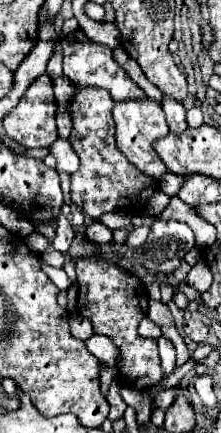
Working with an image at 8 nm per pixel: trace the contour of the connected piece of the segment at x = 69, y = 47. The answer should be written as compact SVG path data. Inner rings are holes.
M81 30L67 36L65 42L61 42L61 48L63 48L63 74L75 84L75 88L87 86L105 88L111 92L113 100L131 100L137 96L145 96L145 92L141 92L141 88L137 88L137 84L133 84L133 80L125 74L125 70L115 62L113 50L97 42L91 42Z

